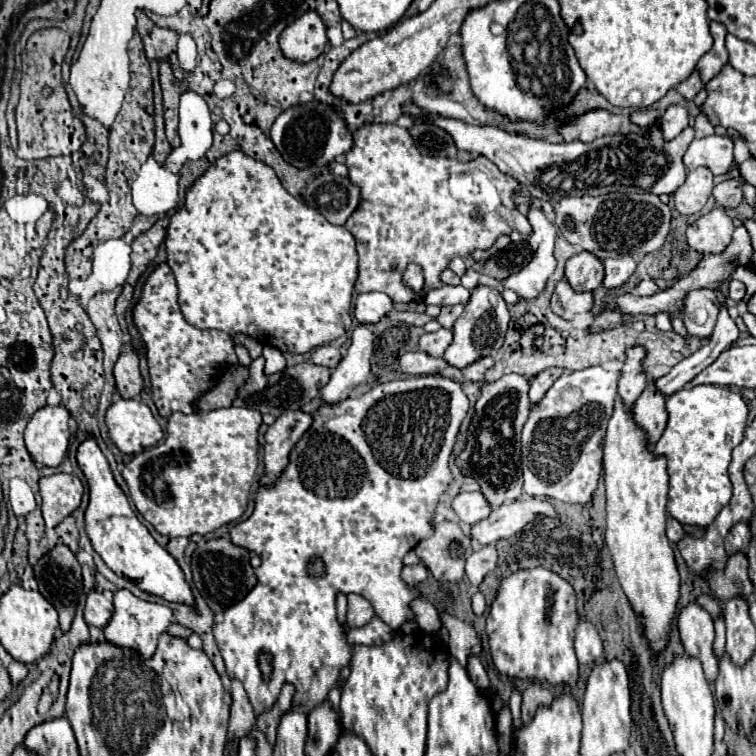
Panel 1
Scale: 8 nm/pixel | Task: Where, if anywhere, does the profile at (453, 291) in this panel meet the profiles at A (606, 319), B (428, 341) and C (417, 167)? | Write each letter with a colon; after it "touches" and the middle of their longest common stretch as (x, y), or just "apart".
A: apart
B: apart
C: touches (434, 288)

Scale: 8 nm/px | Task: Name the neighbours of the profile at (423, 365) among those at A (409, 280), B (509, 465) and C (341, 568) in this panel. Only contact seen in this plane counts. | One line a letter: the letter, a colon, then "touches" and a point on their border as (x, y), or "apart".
A: apart
B: apart
C: touches (425, 375)

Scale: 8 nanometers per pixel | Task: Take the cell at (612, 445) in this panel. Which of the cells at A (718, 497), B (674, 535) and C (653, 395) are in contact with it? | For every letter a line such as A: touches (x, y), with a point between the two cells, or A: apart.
A: touches (667, 474)
B: touches (665, 531)
C: touches (641, 425)

